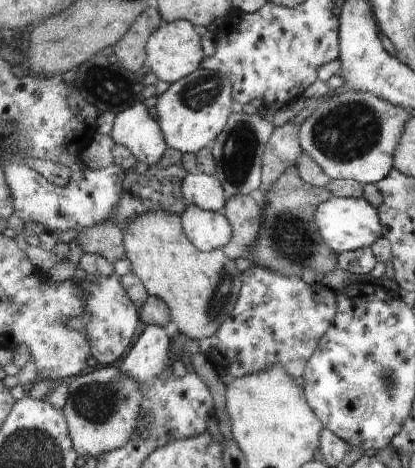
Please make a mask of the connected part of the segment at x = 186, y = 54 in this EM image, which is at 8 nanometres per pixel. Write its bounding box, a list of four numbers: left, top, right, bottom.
[146,20,204,83]

